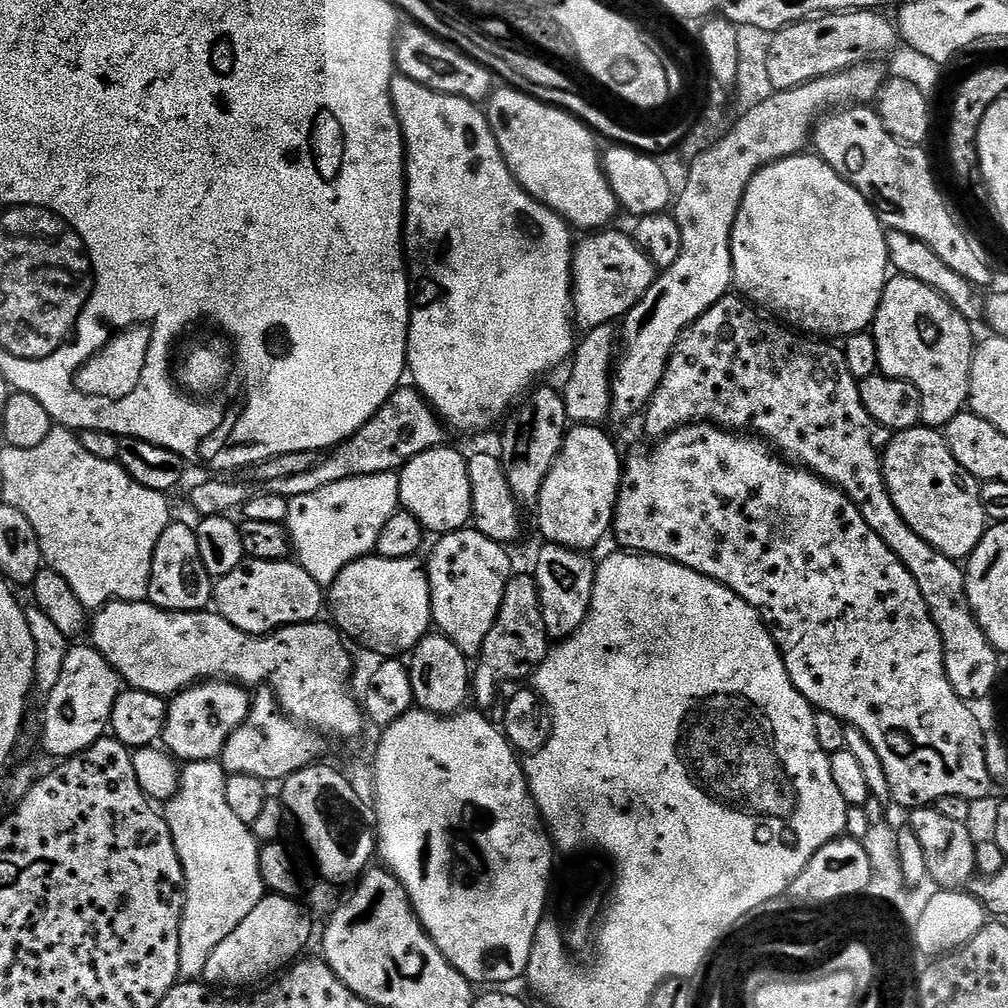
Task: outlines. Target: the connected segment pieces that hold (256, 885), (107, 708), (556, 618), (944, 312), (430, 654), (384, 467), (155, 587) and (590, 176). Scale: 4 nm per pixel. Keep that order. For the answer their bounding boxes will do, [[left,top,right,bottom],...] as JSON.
[[162,760,266,982],[44,643,122,758],[534,543,596,642],[871,275,973,429],[406,634,470,716],[266,386,446,501],[148,523,214,612],[486,86,618,230]]

